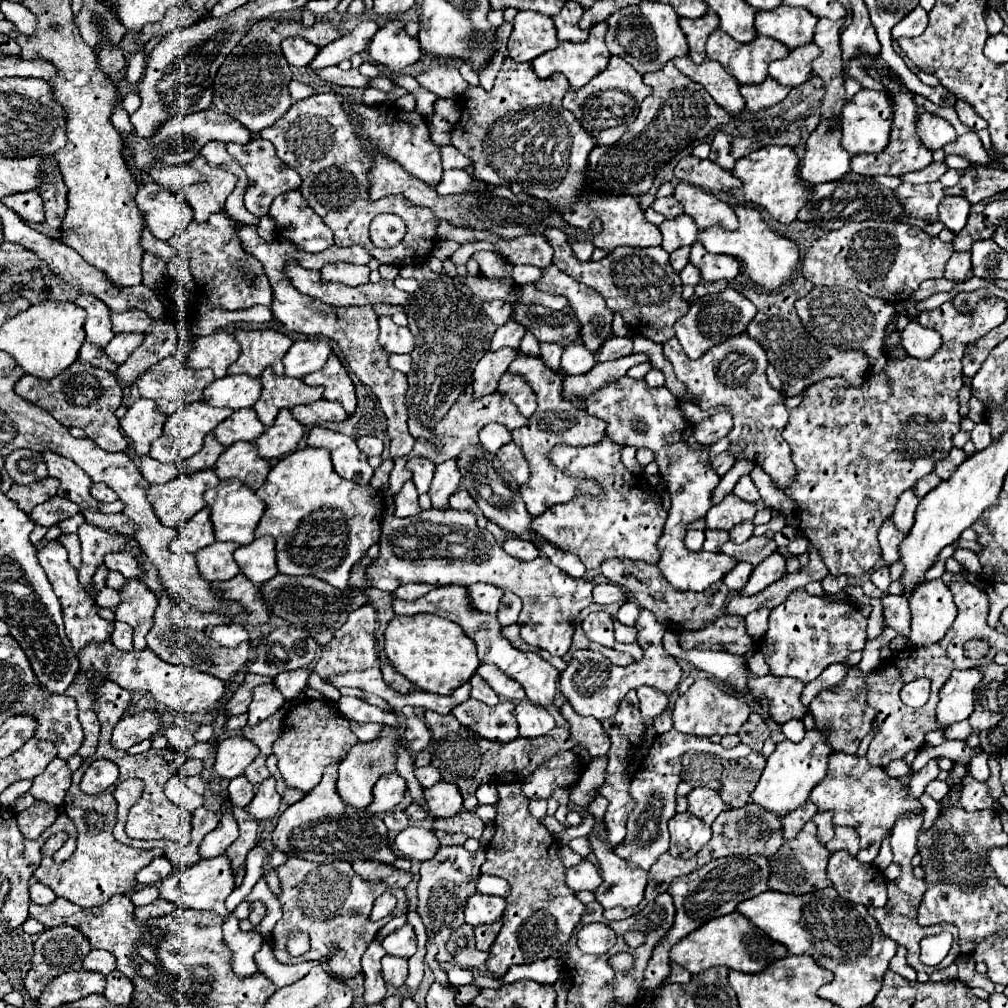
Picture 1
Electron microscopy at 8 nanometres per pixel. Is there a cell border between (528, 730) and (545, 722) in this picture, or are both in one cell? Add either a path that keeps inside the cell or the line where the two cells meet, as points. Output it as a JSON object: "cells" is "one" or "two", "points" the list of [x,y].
{"cells":"one","points":[[541,730]]}

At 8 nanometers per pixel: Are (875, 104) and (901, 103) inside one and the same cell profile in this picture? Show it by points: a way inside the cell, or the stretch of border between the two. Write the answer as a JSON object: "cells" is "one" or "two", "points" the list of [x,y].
{"cells":"two","points":[[851,157],[865,153],[880,153],[888,145],[893,112],[891,100],[884,91]]}

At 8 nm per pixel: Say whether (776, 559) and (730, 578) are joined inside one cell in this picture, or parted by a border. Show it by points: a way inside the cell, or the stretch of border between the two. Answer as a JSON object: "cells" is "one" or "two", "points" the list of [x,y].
{"cells":"two","points":[[739,592],[746,585],[746,582],[748,581],[748,578],[750,577],[750,574],[752,573],[752,570],[755,567]]}

